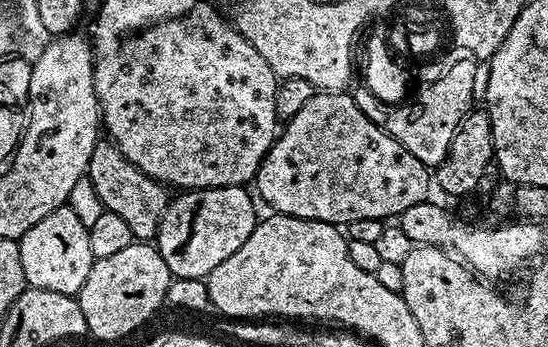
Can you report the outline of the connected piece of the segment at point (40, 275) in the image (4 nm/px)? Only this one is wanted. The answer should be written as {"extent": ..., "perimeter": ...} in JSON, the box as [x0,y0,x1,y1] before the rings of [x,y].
{"extent":[18,206,93,296],"perimeter":[[[65,206],[46,214],[38,226],[30,226],[30,230],[26,230],[18,243],[27,287],[58,290],[58,294],[67,296],[79,293],[80,287],[86,282],[86,274],[90,274],[93,259],[88,225],[78,218],[78,214],[74,214],[72,208]]]}

